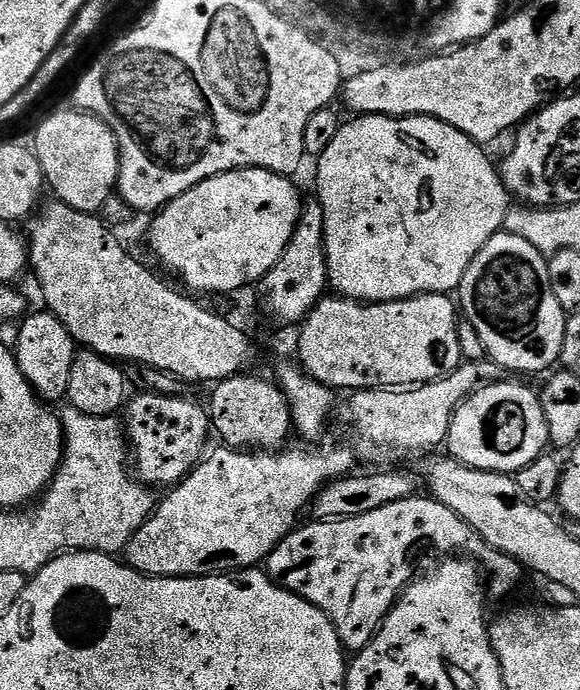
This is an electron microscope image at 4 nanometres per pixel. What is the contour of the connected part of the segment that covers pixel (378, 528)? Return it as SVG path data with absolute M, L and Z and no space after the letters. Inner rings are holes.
M428 494L402 498L398 502L390 502L390 506L382 506L378 510L370 510L370 514L358 514L354 518L311 523L305 528L300 526L289 532L286 539L268 555L266 571L281 588L297 592L302 598L306 598L306 602L318 606L318 610L322 610L322 614L326 614L330 622L334 622L338 638L352 654L371 642L382 621L388 617L388 611L400 599L401 592L412 583L412 571L415 570L420 556L427 552L467 554L475 558L482 565L487 579L488 576L492 579L492 588L496 592L508 592L511 588L518 587L520 579L526 576L525 569L517 560L484 543L461 516L450 510L450 506L442 506L442 502L433 500Z

